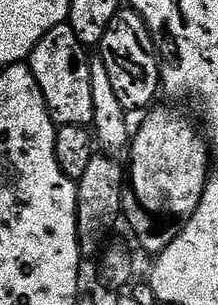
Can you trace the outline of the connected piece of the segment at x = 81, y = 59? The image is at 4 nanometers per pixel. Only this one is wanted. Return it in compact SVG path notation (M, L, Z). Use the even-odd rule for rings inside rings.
M68 23L50 30L38 42L30 57L30 67L34 78L38 78L38 86L44 95L44 101L52 121L57 126L81 127L91 125L94 114L94 94L90 78L90 56L87 56L85 44L80 41L78 34Z

